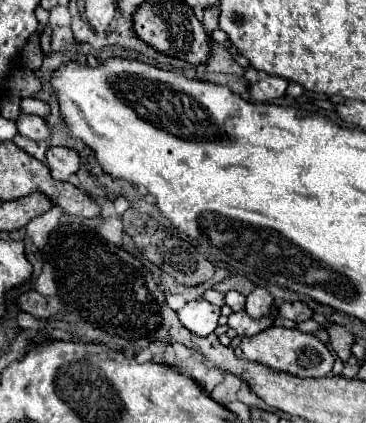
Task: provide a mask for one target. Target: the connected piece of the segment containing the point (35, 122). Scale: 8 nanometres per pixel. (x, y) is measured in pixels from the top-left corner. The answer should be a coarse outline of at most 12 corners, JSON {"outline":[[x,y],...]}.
{"outline":[[20,115],[18,133],[34,141],[48,141],[46,117]]}

